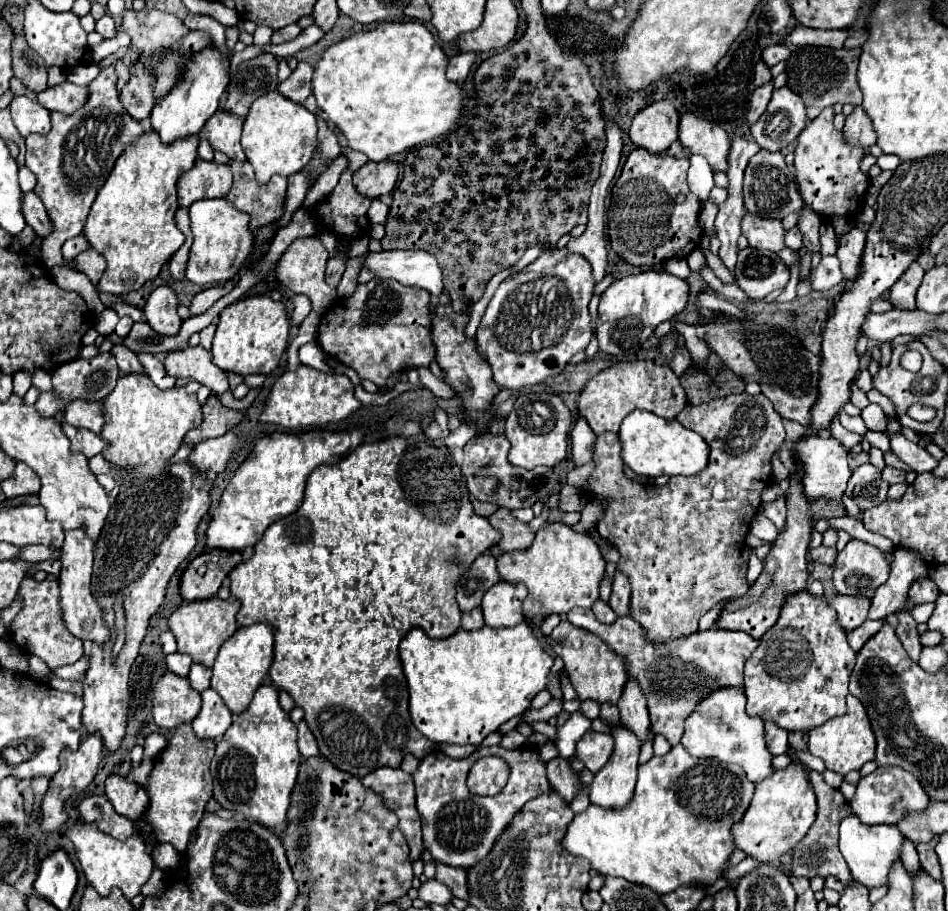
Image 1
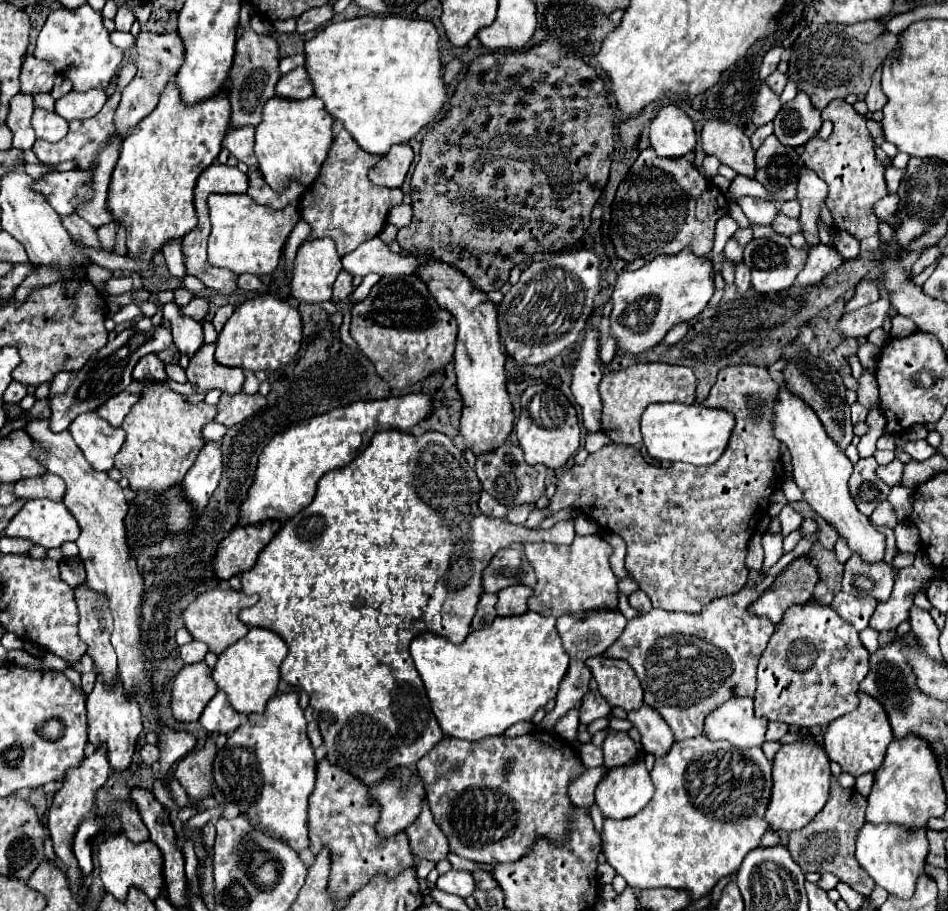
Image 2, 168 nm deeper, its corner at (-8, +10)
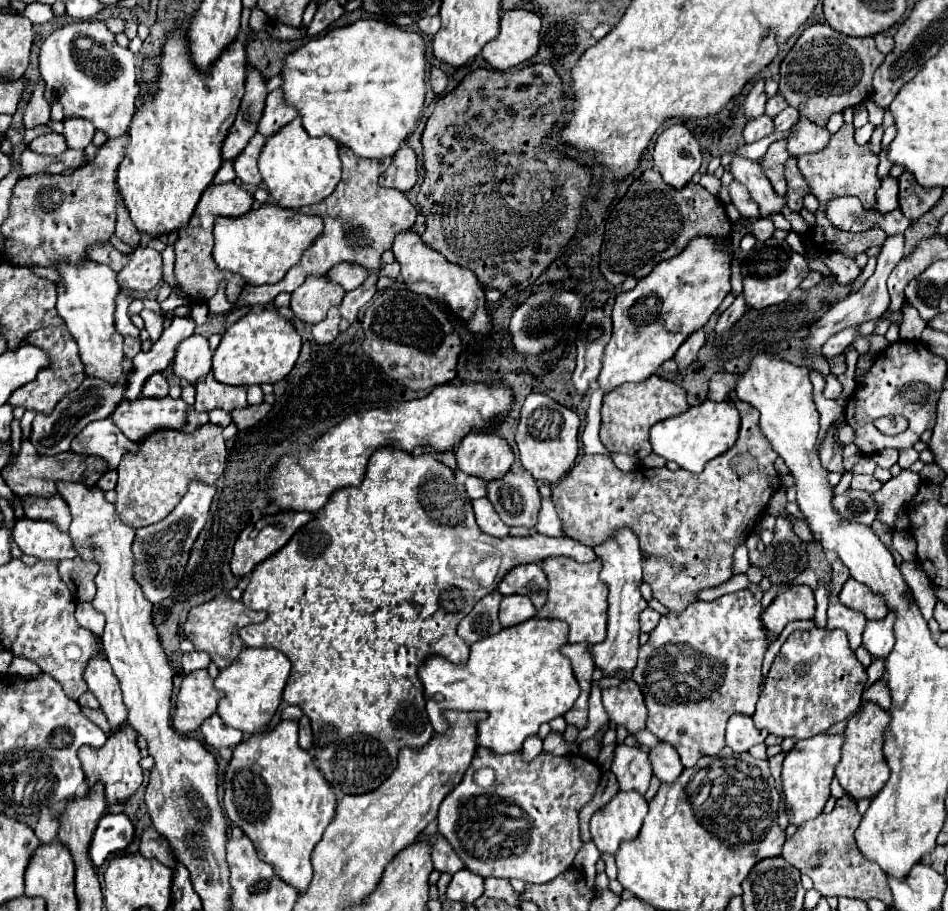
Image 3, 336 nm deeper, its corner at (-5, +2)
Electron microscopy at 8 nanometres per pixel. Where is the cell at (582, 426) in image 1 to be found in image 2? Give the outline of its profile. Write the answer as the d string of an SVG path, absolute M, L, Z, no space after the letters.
M591 328L581 346L581 354L573 370L573 382L571 382L571 392L577 404L581 406L583 426L587 428L587 432L601 430L601 398L597 392L601 376L603 370L599 364L599 336L597 330Z

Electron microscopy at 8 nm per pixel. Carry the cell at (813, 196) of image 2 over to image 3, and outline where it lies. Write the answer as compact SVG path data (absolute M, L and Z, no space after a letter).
M790 156L788 164L786 164L786 182L788 182L788 192L786 192L788 208L794 212L800 212L802 210L802 198L804 198L804 194L810 192L810 188L806 184L804 176L800 174L794 156Z

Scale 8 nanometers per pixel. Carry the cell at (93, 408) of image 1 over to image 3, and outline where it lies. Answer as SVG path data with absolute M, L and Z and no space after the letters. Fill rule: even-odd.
M166 396L166 398L138 398L134 402L122 400L116 406L112 420L124 436L128 436L132 442L138 442L138 440L144 440L146 436L150 436L152 432L158 432L158 430L164 430L164 428L172 428L172 430L180 430L180 432L194 432L208 422L208 414L198 412L198 418L196 418L194 406L188 406L182 398L174 400L174 398ZM168 420L172 424L168 424Z

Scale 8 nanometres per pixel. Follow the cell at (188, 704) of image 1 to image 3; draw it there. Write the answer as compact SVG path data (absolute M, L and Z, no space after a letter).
M208 670L186 674L176 698L172 726L184 734L196 730L208 716L216 712L220 698L224 698L224 692L214 688L214 680L210 678Z

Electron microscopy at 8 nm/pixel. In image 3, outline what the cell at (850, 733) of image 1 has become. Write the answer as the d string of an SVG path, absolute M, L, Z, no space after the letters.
M864 702L846 726L844 732L846 740L842 746L842 760L836 764L836 778L840 786L856 800L874 798L888 782L888 766L882 752L884 748L882 738L888 728L888 722L890 722L890 714L886 710L882 710L878 704Z

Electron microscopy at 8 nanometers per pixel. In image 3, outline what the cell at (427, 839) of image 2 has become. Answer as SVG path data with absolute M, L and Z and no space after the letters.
M420 834L418 840L424 840L424 838L430 838L432 842L432 862L434 862L434 870L438 872L448 872L448 874L456 874L458 870L464 868L464 862L456 856L456 852L452 850L452 846L440 836L426 836L426 834Z

